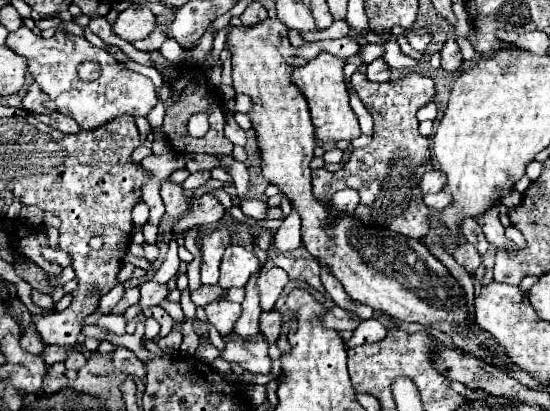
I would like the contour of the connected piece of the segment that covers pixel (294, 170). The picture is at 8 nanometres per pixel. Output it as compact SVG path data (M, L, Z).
M267 18L251 28L233 28L229 32L227 46L233 54L233 88L237 94L247 94L253 100L249 118L261 152L261 172L269 184L275 184L289 198L293 210L301 216L303 246L319 264L329 266L329 272L343 284L345 292L353 300L367 304L373 310L387 312L403 322L433 326L435 330L447 334L459 350L483 360L485 364L501 368L501 372L517 368L509 362L505 348L495 344L491 334L485 334L481 328L471 328L465 290L427 250L427 246L421 244L421 240L365 226L351 214L333 216L331 202L321 202L313 196L309 162L313 160L317 140L307 100L291 82L291 72L295 68L287 64L287 58L302 57L309 61L321 52L349 58L359 54L361 48L351 36L293 47L289 44L287 32L289 28L279 18Z

